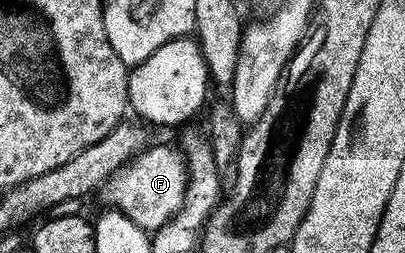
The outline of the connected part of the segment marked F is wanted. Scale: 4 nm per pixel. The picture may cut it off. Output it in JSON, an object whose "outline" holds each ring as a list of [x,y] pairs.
{"outline":[[[151,144],[132,159],[126,166],[122,166],[104,183],[101,188],[100,196],[107,202],[107,206],[123,212],[130,217],[135,224],[145,231],[151,233],[161,228],[166,221],[176,215],[178,209],[184,203],[187,191],[187,162],[183,152],[177,147],[168,145]]]}

